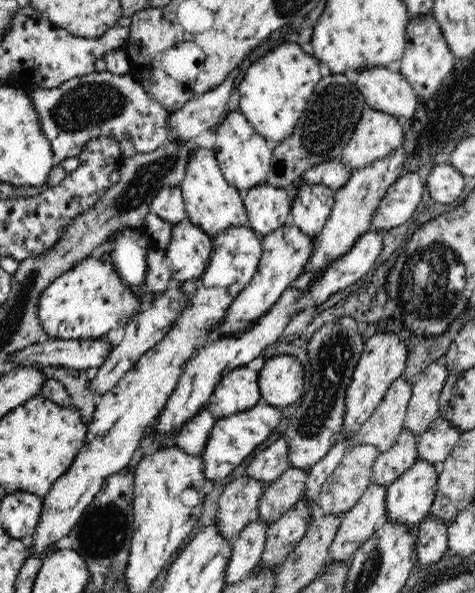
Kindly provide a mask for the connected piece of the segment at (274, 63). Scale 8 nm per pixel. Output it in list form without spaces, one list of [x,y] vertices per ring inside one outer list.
[[[282,43],[255,61],[246,71],[239,84],[239,111],[253,125],[271,147],[287,140],[298,125],[308,98],[321,80],[319,61],[306,47],[295,43]]]

